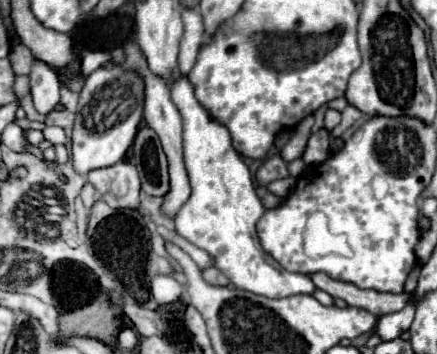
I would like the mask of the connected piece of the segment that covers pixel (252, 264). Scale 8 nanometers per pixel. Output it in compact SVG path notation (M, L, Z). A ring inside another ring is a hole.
M186 77L174 79L170 83L170 91L172 101L184 121L184 163L192 185L192 195L176 217L176 233L192 245L204 249L212 257L214 267L220 269L236 289L268 299L280 299L298 293L310 295L316 287L308 275L286 271L272 255L262 249L256 235L256 223L266 209L256 195L250 169L232 149L226 127L212 121L208 113L204 113Z

